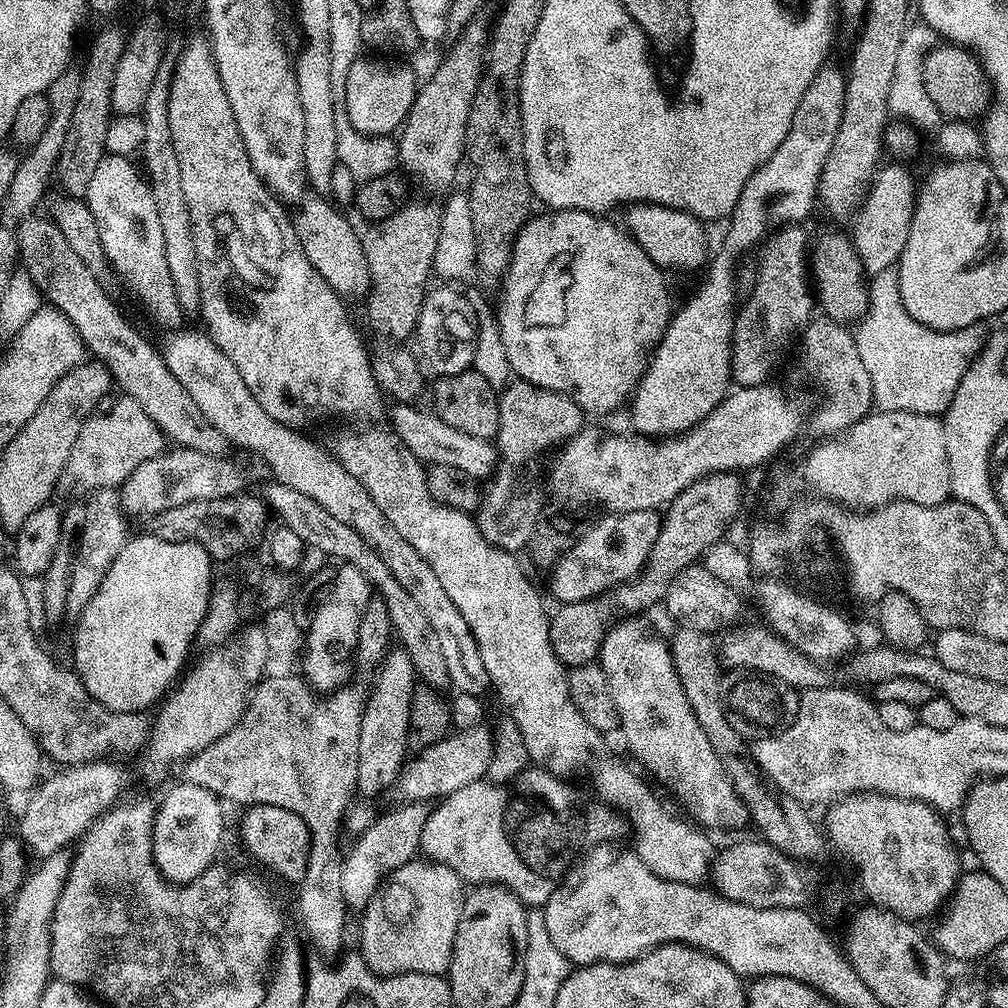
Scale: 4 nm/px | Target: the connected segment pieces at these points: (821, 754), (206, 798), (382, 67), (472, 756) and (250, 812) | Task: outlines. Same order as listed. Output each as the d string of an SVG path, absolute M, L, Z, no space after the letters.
M831 686L805 688L799 693L799 697L800 710L796 713L792 725L777 732L775 736L765 736L757 739L753 743L756 745L751 745L750 751L752 759L760 767L761 773L771 783L775 784L780 791L787 794L790 798L794 798L802 805L813 806L812 804L824 803L824 805L827 805L829 802L835 802L846 796L878 792L881 796L893 796L894 798L902 798L903 800L917 800L923 804L930 805L941 814L949 814L948 812L959 813L963 809L964 800L968 797L972 785L977 783L981 778L984 778L984 770L994 770L994 754L990 756L990 724L982 722L978 718L970 718L969 716L959 717L959 720L954 723L954 726L951 726L950 730L927 729L926 726L917 723L915 728L899 732L898 730L886 730L876 713L876 704L869 697L868 701L866 697L859 696L852 688L831 688Z
M179 782L168 793L164 796L164 801L158 804L156 808L156 817L152 823L152 854L154 856L154 862L160 873L164 875L164 879L168 881L169 884L188 884L194 878L198 878L202 875L208 868L213 867L217 863L216 855L220 852L220 839L224 836L224 808L225 805L219 796L212 793L208 789L203 789L202 786L192 785L187 782Z
M359 58L347 75L342 112L348 115L347 123L364 136L388 136L403 125L417 91L418 79L410 69L400 64L387 64L384 60Z
M479 724L472 728L457 729L443 739L421 749L411 760L403 763L394 783L398 799L405 803L423 803L441 800L470 782L483 779L493 754L493 744L488 739L494 736L490 728Z
M250 804L240 816L240 840L244 848L280 880L300 882L307 873L311 838L306 823L296 814L279 806Z

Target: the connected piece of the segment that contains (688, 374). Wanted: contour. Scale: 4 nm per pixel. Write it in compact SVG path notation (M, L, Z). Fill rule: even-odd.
M825 66L818 70L814 82L810 82L810 86L806 88L806 94L802 94L802 102L798 102L798 110L794 110L794 118L792 119L792 123L788 125L786 138L782 138L778 150L774 150L774 154L768 157L768 161L748 179L746 186L742 186L742 194L738 198L738 202L732 208L732 215L727 217L726 220L726 225L728 224L728 233L724 236L724 249L722 249L716 257L714 257L715 255L711 257L710 263L706 268L708 277L697 286L696 293L694 293L693 296L681 306L681 308L679 305L679 307L673 311L668 322L668 329L664 331L664 337L661 338L659 344L657 344L656 351L652 353L648 361L648 367L644 369L644 375L641 376L639 384L636 385L636 391L630 400L630 405L632 404L631 431L633 433L639 434L645 438L667 438L669 436L675 436L681 432L687 432L689 428L694 427L699 420L704 420L721 404L722 401L724 401L725 395L730 388L730 381L732 380L732 326L734 323L734 304L732 308L732 302L734 303L737 299L735 288L732 286L732 279L738 267L738 261L740 260L738 258L743 252L750 251L764 235L765 239L769 234L785 226L796 226L801 222L804 222L800 220L806 219L807 216L811 214L812 207L814 209L817 207L820 179L822 178L822 166L826 166L826 158L830 158L830 146L834 146L834 137L838 134L838 122L842 122L845 79L845 73L841 71L841 69L839 72L836 68Z

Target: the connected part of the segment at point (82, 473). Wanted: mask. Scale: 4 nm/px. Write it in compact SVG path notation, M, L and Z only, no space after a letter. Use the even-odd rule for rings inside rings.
M121 395L119 399L84 421L70 450L67 479L72 479L85 494L98 492L102 488L119 489L128 475L142 466L142 462L165 451L166 437L152 421L150 414L146 414L146 410L142 410L134 398Z

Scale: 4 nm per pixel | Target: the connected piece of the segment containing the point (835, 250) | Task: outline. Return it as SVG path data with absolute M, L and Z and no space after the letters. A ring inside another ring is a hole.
M824 232L820 237L815 237L814 243L810 248L810 276L814 281L814 296L818 301L825 317L845 326L855 325L861 321L868 310L868 286L866 273L858 254L854 250L849 233L844 232Z

